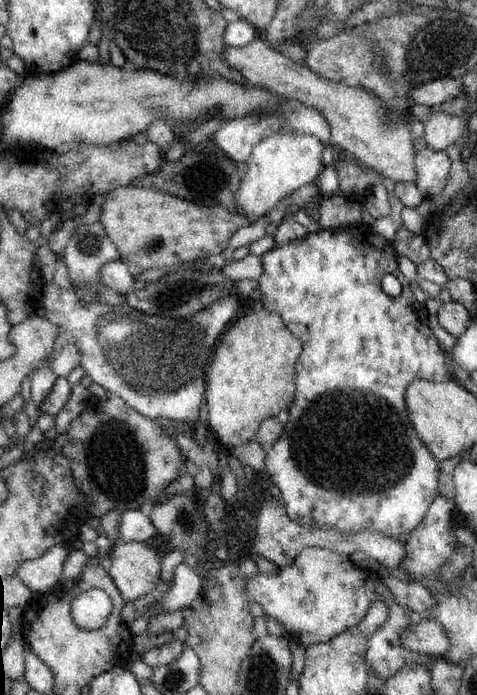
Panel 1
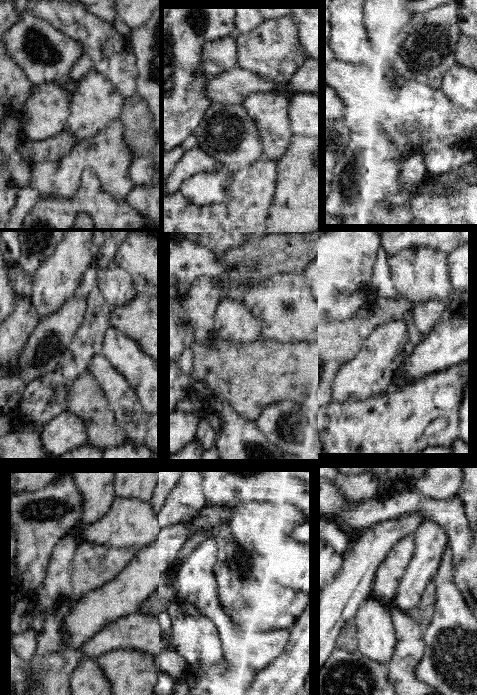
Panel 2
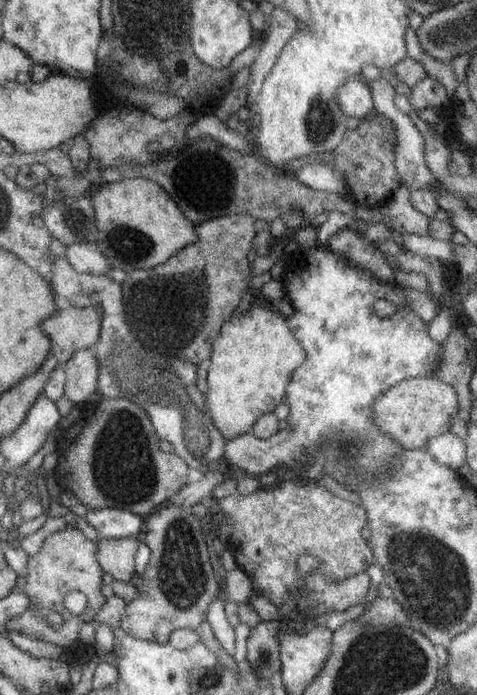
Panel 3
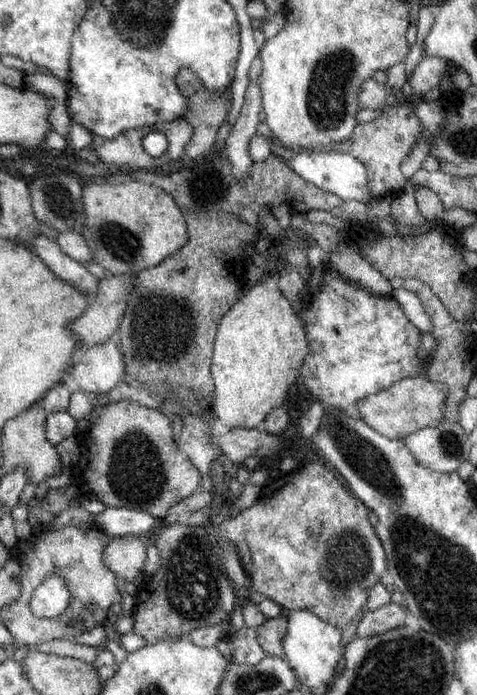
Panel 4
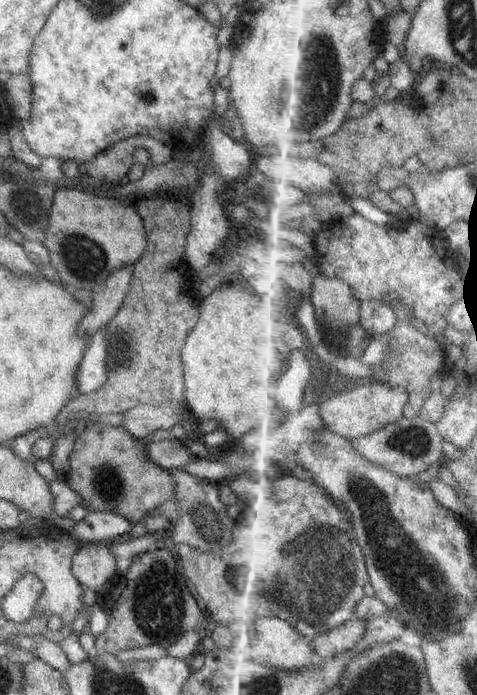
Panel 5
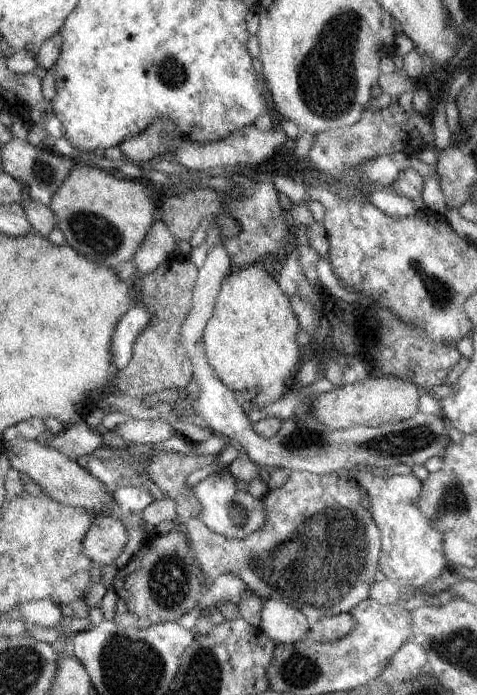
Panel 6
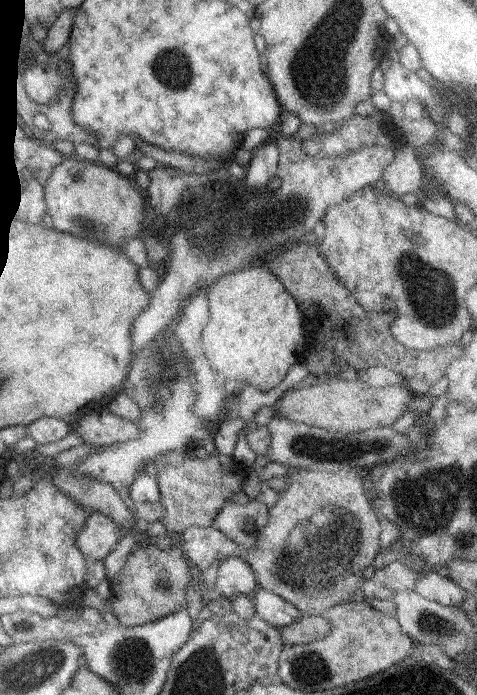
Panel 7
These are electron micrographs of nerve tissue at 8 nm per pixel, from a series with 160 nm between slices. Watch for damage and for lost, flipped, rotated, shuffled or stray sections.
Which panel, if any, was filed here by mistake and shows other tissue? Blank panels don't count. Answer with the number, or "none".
2

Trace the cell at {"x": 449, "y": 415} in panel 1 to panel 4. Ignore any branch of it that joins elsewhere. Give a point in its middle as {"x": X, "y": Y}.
{"x": 414, "y": 403}

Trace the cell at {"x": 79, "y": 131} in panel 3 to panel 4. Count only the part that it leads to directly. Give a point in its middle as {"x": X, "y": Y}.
{"x": 0, "y": 116}

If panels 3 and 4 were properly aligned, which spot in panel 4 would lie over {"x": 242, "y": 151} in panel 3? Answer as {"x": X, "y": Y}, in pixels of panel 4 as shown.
{"x": 245, "y": 155}

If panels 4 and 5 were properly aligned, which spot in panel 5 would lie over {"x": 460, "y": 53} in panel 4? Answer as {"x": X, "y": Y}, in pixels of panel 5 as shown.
{"x": 448, "y": 53}

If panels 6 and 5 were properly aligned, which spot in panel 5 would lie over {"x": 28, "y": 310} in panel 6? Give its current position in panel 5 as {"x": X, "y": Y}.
{"x": 11, "y": 334}

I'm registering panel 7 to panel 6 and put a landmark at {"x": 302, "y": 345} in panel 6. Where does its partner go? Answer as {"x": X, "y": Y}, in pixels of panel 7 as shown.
{"x": 302, "y": 345}

